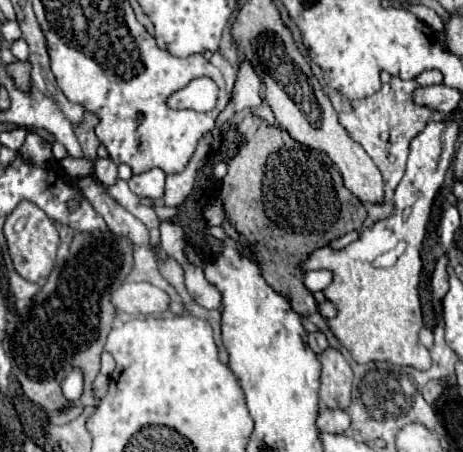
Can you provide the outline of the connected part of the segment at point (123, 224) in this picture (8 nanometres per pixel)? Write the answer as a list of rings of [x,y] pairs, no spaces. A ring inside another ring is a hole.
[[[93,176],[79,178],[79,190],[87,200],[91,200],[91,206],[105,218],[107,228],[115,234],[127,236],[135,246],[149,244],[149,230],[141,220],[137,220],[133,214],[129,214],[119,202],[111,198],[107,188],[99,186]]]

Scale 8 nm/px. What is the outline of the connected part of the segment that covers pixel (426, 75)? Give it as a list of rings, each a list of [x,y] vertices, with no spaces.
[[[427,70],[427,72],[421,72],[417,78],[415,78],[421,86],[429,86],[429,84],[441,84],[443,82],[443,74],[439,70]]]

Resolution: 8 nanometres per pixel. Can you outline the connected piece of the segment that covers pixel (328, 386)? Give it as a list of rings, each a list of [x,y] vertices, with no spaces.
[[[327,348],[321,356],[321,390],[319,398],[323,406],[331,410],[347,410],[351,406],[351,382],[353,382],[353,370],[347,364],[347,360],[341,356],[341,352]]]

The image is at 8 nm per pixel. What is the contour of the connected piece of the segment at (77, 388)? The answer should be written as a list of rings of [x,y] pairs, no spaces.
[[[71,368],[61,382],[61,392],[69,402],[77,402],[83,396],[83,372],[81,368]]]

